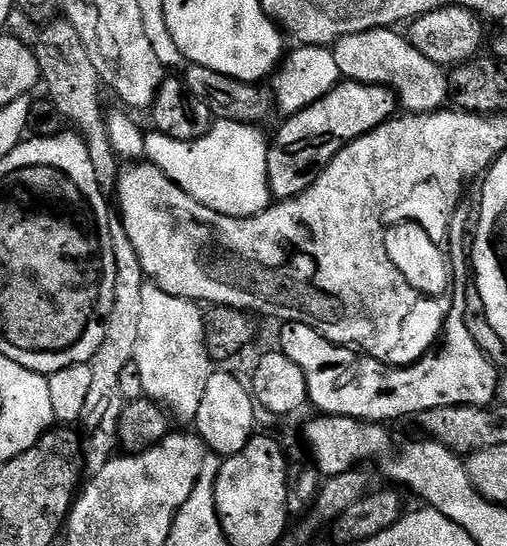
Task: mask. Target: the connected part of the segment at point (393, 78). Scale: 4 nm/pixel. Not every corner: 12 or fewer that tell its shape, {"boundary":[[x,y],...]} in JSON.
{"boundary":[[379,27],[332,44],[340,76],[408,114],[448,102],[446,70]]}

